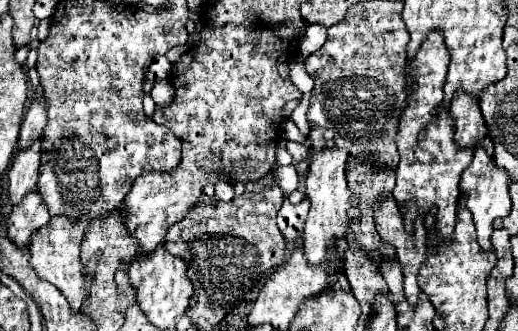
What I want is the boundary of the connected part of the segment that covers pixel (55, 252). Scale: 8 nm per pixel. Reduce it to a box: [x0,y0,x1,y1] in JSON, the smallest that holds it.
[30,217,92,313]

